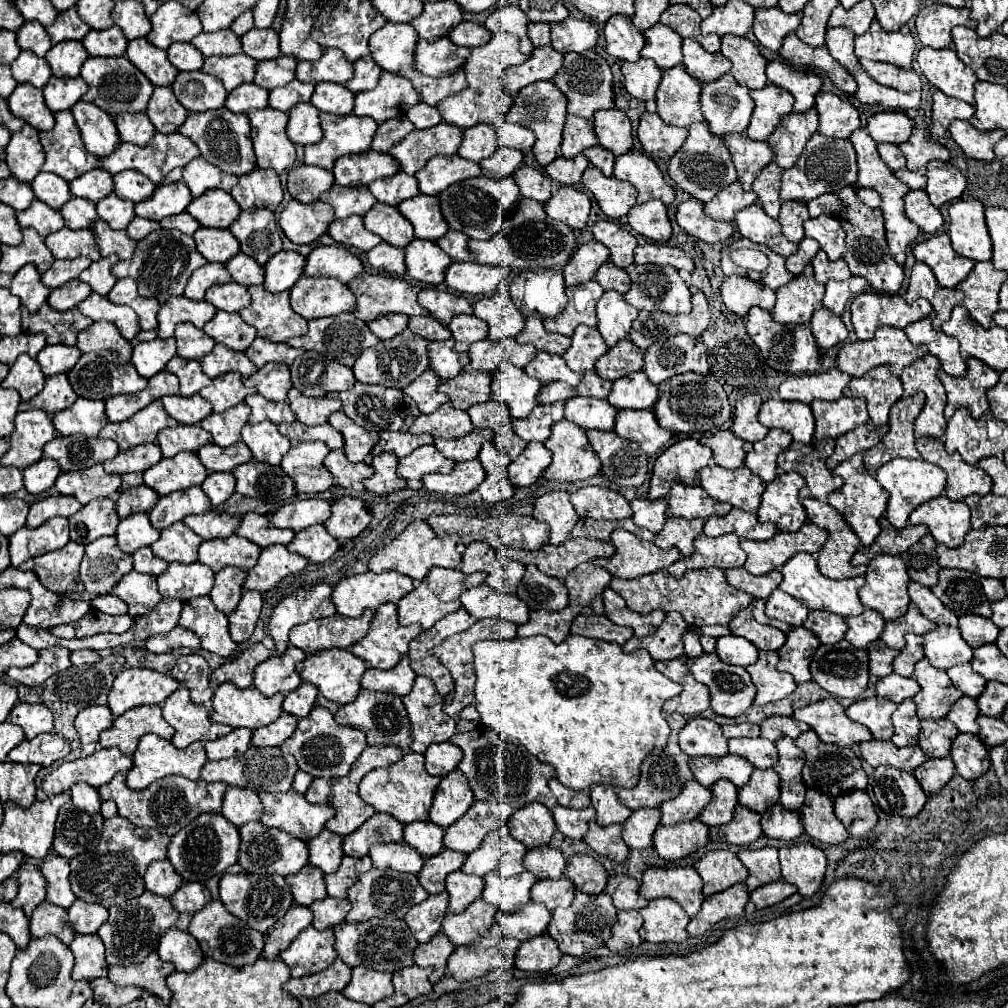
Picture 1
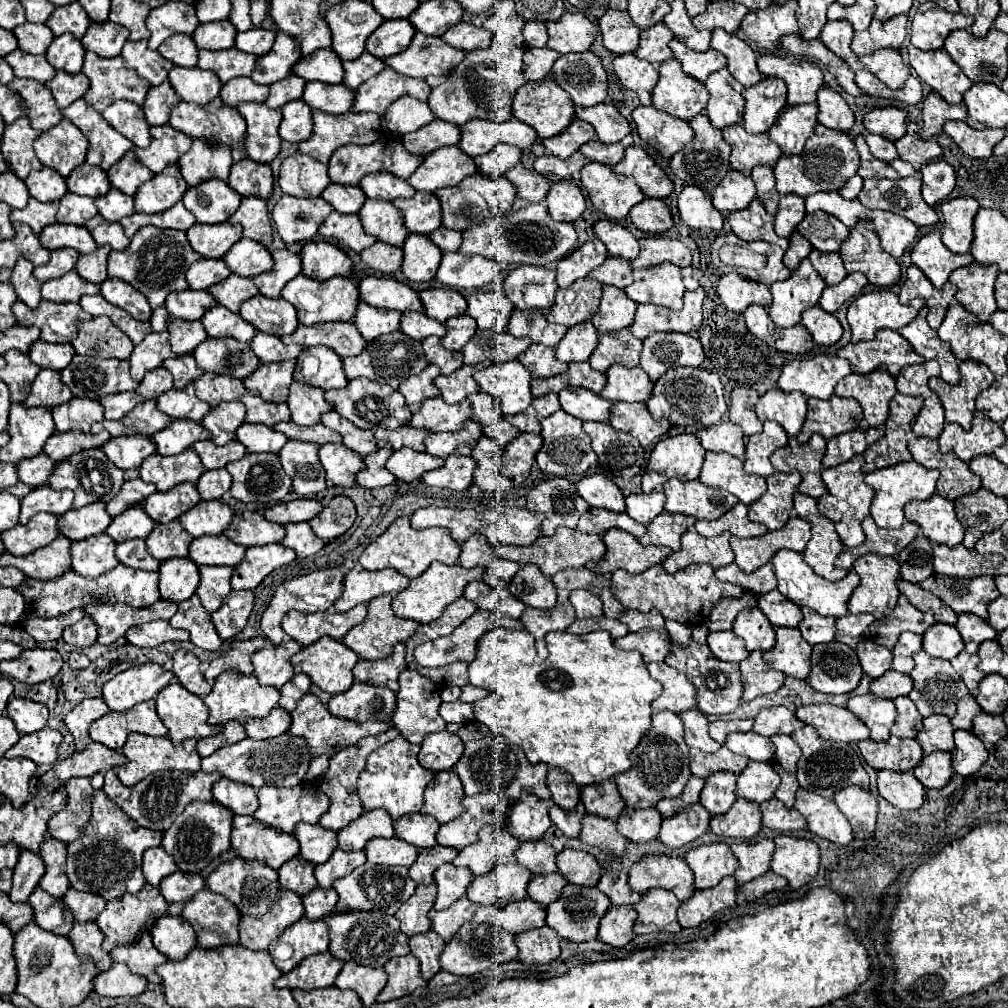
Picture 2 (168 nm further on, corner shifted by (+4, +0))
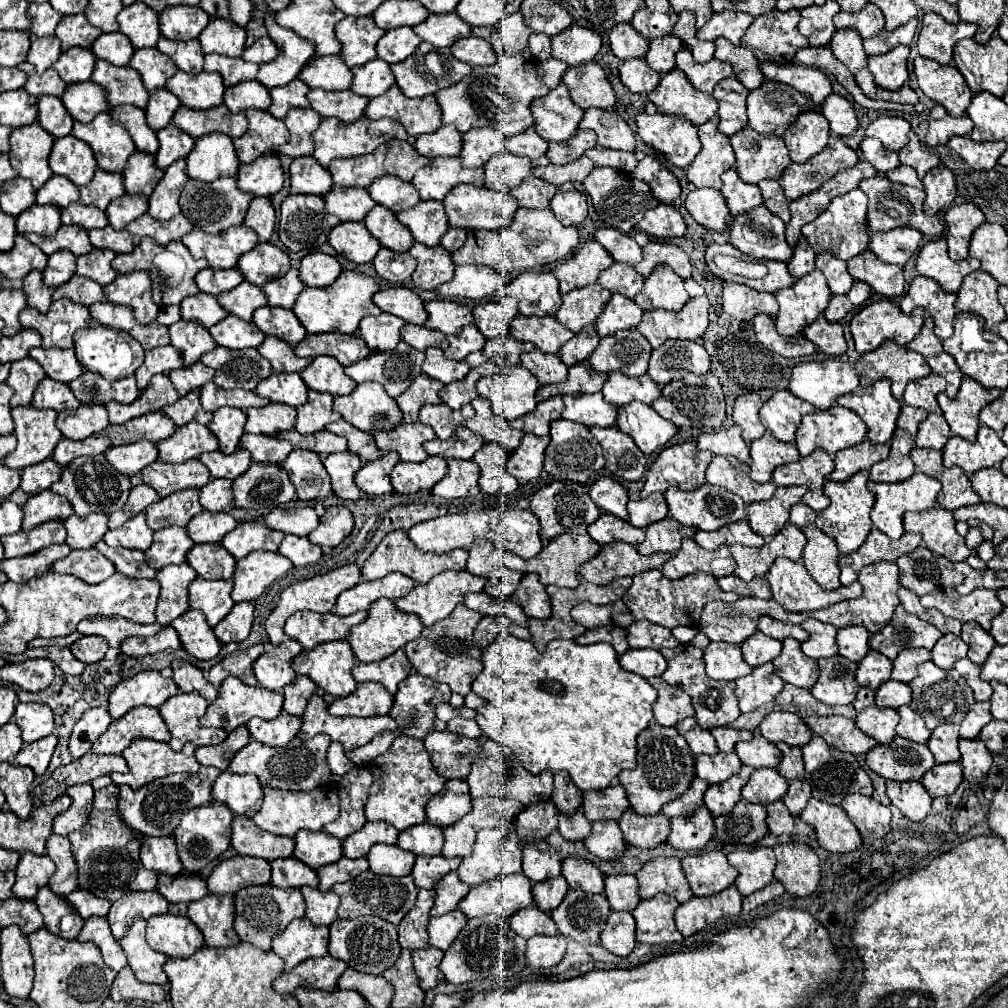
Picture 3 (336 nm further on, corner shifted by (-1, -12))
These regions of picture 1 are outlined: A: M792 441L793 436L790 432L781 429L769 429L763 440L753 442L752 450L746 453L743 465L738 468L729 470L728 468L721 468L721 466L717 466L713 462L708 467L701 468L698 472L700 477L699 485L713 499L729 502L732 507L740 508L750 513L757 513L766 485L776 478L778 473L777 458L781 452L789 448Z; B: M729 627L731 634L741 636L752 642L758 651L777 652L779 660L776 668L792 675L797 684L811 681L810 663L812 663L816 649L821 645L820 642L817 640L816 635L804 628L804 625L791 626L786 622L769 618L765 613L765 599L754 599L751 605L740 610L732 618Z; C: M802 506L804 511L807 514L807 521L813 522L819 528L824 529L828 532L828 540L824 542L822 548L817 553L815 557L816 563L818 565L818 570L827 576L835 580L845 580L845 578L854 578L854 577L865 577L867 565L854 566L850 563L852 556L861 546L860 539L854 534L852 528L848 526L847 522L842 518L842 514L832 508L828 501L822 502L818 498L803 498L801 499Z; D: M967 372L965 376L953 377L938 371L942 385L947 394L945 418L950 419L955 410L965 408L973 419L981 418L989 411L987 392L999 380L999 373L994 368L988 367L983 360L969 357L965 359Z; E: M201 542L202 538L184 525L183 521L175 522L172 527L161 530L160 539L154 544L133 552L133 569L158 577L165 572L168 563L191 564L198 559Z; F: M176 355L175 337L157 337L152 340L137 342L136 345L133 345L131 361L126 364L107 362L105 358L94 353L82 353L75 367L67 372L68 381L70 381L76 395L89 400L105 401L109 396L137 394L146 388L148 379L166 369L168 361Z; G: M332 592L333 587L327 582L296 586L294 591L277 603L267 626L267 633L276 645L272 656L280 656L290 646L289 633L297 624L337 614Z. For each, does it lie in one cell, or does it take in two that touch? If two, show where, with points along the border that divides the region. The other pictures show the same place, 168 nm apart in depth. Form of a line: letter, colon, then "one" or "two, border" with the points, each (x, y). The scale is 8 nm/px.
A: two, border (743, 465), (755, 473), (766, 484)
B: two, border (752, 604), (751, 613), (758, 621), (775, 626), (785, 636), (785, 641), (777, 651)
C: one
D: one
E: two, border (151, 546), (150, 549), (155, 555), (168, 562)
F: two, border (131, 361), (130, 363), (135, 369), (147, 379)
G: one

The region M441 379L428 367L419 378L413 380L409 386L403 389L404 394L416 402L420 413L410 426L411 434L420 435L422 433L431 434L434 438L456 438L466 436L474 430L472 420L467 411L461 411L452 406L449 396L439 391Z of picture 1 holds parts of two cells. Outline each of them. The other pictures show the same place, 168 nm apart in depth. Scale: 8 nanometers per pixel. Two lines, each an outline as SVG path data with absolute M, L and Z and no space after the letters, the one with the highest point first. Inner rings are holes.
M428 367L419 378L403 389L404 394L416 402L420 413L430 414L449 401L449 396L439 391L441 379Z
M448 401L430 414L421 413L410 426L411 434L431 434L434 438L456 438L466 436L474 430L467 411L461 411Z

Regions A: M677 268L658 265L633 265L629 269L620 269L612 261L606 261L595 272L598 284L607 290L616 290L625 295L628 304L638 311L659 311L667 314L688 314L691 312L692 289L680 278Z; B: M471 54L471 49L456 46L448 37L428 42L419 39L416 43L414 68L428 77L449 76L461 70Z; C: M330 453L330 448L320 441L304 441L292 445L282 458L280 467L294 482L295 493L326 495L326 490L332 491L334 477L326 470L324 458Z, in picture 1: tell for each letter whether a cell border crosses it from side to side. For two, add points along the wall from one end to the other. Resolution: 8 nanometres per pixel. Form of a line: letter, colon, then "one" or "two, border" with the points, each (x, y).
A: two, border (628, 270), (630, 286), (625, 295)
B: one
C: one

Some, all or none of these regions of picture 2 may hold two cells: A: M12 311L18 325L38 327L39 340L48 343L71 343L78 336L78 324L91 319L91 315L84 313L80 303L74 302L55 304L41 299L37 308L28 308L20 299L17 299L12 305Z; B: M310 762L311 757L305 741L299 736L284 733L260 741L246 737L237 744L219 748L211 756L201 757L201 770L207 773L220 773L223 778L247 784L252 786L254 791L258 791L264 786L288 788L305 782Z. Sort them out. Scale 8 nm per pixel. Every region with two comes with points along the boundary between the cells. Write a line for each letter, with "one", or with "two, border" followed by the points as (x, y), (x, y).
A: one
B: one

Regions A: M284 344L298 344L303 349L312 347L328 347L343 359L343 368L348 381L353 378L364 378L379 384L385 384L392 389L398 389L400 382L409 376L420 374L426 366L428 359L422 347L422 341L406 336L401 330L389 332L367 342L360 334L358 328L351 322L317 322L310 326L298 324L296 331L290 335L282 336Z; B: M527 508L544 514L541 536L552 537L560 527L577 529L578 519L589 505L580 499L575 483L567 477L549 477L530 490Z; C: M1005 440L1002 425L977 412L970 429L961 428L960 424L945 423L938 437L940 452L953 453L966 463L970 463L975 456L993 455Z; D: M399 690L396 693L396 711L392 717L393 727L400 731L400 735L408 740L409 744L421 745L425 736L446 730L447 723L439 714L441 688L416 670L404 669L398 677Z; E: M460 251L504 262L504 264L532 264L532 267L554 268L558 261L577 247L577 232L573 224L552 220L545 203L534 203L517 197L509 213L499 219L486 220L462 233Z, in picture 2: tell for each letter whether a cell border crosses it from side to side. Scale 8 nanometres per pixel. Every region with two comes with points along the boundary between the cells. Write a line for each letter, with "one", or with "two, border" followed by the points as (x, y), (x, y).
A: two, border (367, 342), (363, 350), (357, 355), (351, 355), (343, 359)
B: one
C: one
D: one
E: one

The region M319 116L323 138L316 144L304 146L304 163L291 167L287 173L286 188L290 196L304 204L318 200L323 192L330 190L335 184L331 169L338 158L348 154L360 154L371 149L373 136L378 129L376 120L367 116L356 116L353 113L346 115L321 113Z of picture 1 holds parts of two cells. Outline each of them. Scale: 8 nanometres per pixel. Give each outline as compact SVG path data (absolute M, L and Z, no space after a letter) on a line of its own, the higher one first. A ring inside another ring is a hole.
M321 113L319 116L323 138L316 144L304 146L304 163L331 171L334 163L341 156L360 154L371 149L373 136L378 129L376 120L367 116L356 116L353 113L346 115Z
M306 163L291 167L287 174L286 188L290 196L304 204L318 200L335 184L331 171Z

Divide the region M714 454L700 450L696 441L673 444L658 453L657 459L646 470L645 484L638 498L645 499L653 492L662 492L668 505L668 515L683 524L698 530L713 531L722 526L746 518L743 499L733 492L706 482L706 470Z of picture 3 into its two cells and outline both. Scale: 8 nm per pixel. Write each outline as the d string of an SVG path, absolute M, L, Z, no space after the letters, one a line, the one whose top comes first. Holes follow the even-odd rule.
M696 441L665 447L646 470L645 484L638 498L645 499L653 492L665 493L668 488L700 488L706 483L706 470L712 456L711 451L700 450Z
M709 482L693 490L668 488L664 495L668 505L668 515L683 526L694 527L703 531L713 531L746 518L746 505L740 496Z

